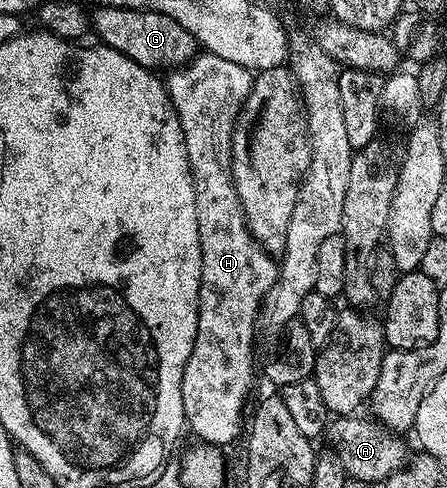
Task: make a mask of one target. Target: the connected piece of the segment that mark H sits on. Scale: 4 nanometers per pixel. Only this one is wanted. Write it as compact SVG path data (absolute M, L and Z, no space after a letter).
M210 53L196 54L190 63L168 75L167 96L181 121L193 177L201 249L197 337L181 381L183 417L198 442L226 448L245 431L243 406L255 375L257 379L255 323L257 327L263 299L279 277L278 262L249 233L228 167L235 122L249 95L253 75L246 67Z

